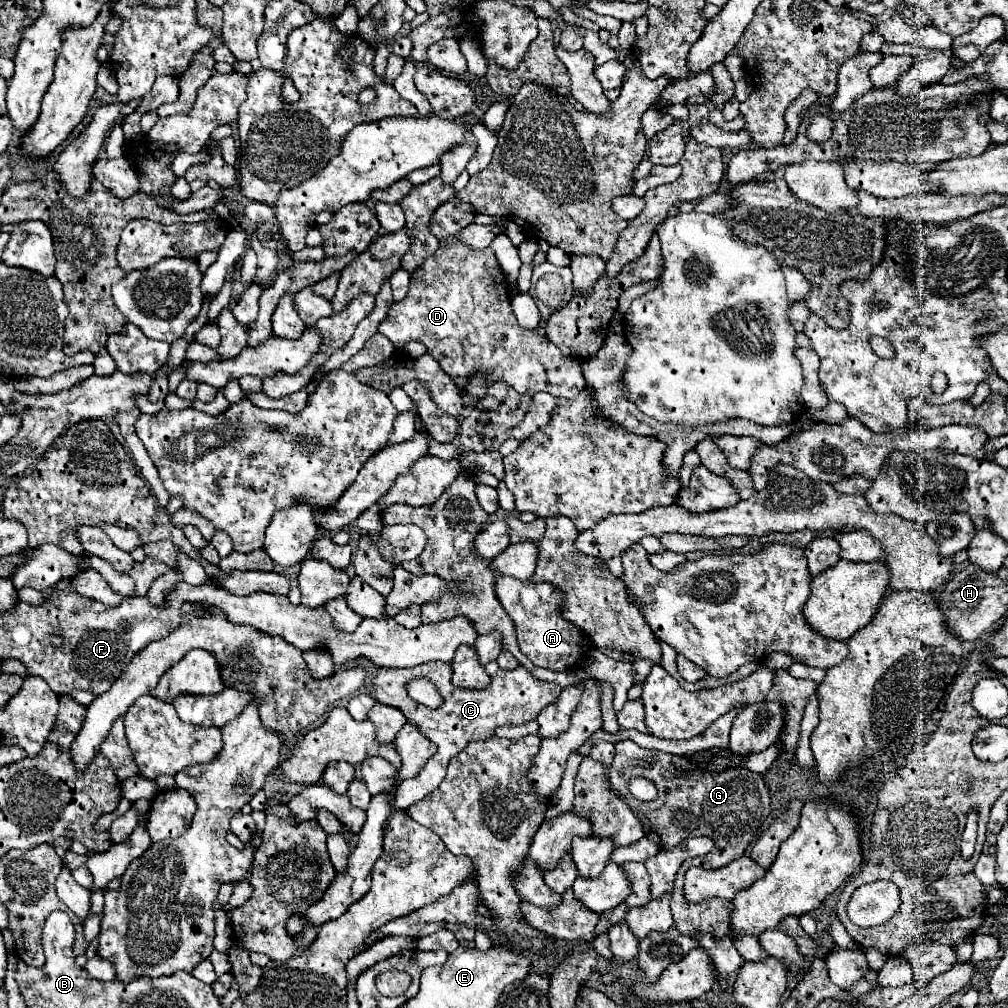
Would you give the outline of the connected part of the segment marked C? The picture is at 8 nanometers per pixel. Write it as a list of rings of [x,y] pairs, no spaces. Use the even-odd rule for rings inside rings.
[[[437,661],[427,662],[423,664],[423,668],[381,668],[373,680],[377,702],[401,710],[407,716],[407,720],[415,724],[421,734],[425,734],[425,738],[437,744],[437,752],[429,758],[429,762],[421,768],[421,772],[415,778],[403,780],[397,786],[393,804],[399,810],[405,810],[415,802],[423,800],[427,794],[431,794],[445,778],[447,762],[455,754],[459,754],[469,742],[493,736],[493,730],[497,726],[523,724],[535,720],[537,714],[551,702],[555,702],[555,698],[561,694],[561,688],[557,684],[535,680],[523,666],[511,672],[499,670],[497,676],[491,678],[491,684],[485,690],[457,690],[453,688],[451,677],[451,664]],[[415,678],[425,678],[437,686],[439,694],[443,696],[443,704],[439,708],[428,708],[418,704],[407,694],[407,682]]]

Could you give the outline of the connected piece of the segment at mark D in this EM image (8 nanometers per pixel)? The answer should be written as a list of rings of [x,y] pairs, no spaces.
[[[457,196],[443,202],[435,210],[435,214],[431,216],[431,232],[439,238],[441,248],[411,274],[411,286],[407,296],[399,302],[393,302],[393,306],[387,312],[387,318],[379,324],[379,334],[391,340],[393,346],[403,346],[409,340],[423,342],[429,348],[429,354],[441,364],[441,368],[453,380],[459,380],[461,386],[465,386],[465,380],[473,378],[475,372],[485,372],[489,378],[503,380],[521,394],[533,396],[535,392],[543,390],[557,398],[577,396],[579,390],[583,390],[585,386],[581,362],[577,358],[563,356],[559,348],[553,346],[537,330],[523,330],[517,324],[517,318],[509,306],[505,276],[495,254],[491,250],[471,250],[457,240],[449,240],[449,236],[455,236],[461,228],[471,224],[473,216],[475,210],[469,204],[461,202]]]

